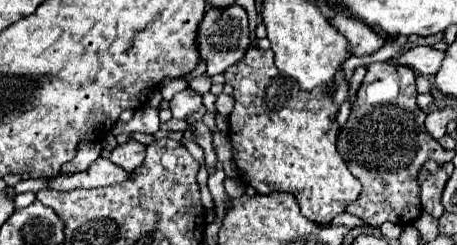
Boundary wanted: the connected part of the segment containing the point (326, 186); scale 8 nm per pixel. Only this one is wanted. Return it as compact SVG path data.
M258 47L250 49L238 65L226 69L224 79L234 89L232 95L236 99L234 111L230 113L228 119L230 119L232 153L242 183L254 187L260 195L270 195L276 191L292 193L300 205L302 215L318 225L328 225L336 215L344 213L346 207L358 199L362 185L354 175L350 175L344 159L336 151L336 137L340 125L336 121L338 107L332 99L334 93L326 97L326 93L318 93L318 89L310 93L298 89L290 77L284 77L276 69L274 53L270 49L262 51Z

